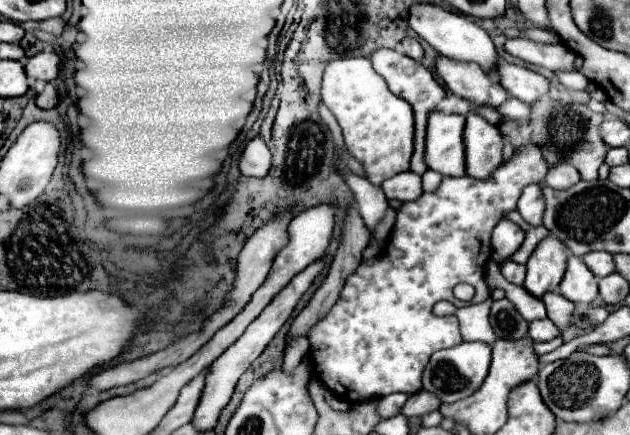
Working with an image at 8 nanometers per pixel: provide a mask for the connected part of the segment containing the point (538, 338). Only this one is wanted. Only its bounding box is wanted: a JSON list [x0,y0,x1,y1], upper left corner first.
[529,318,561,342]

